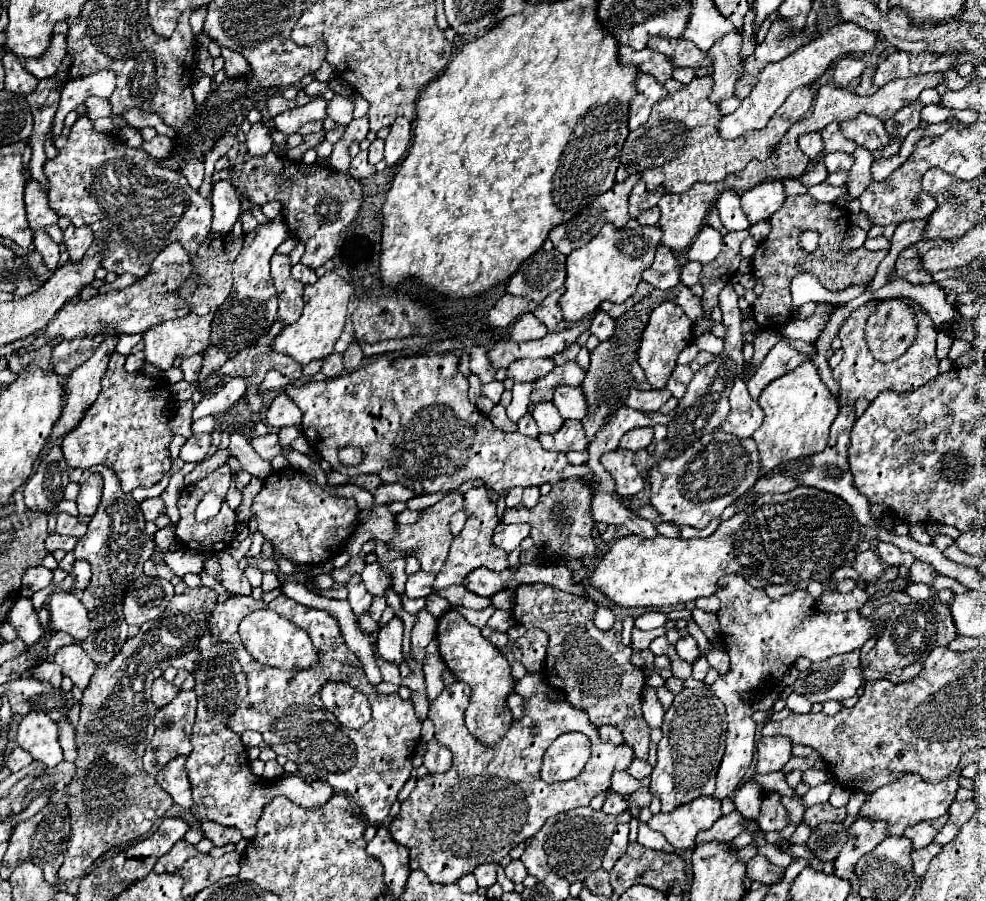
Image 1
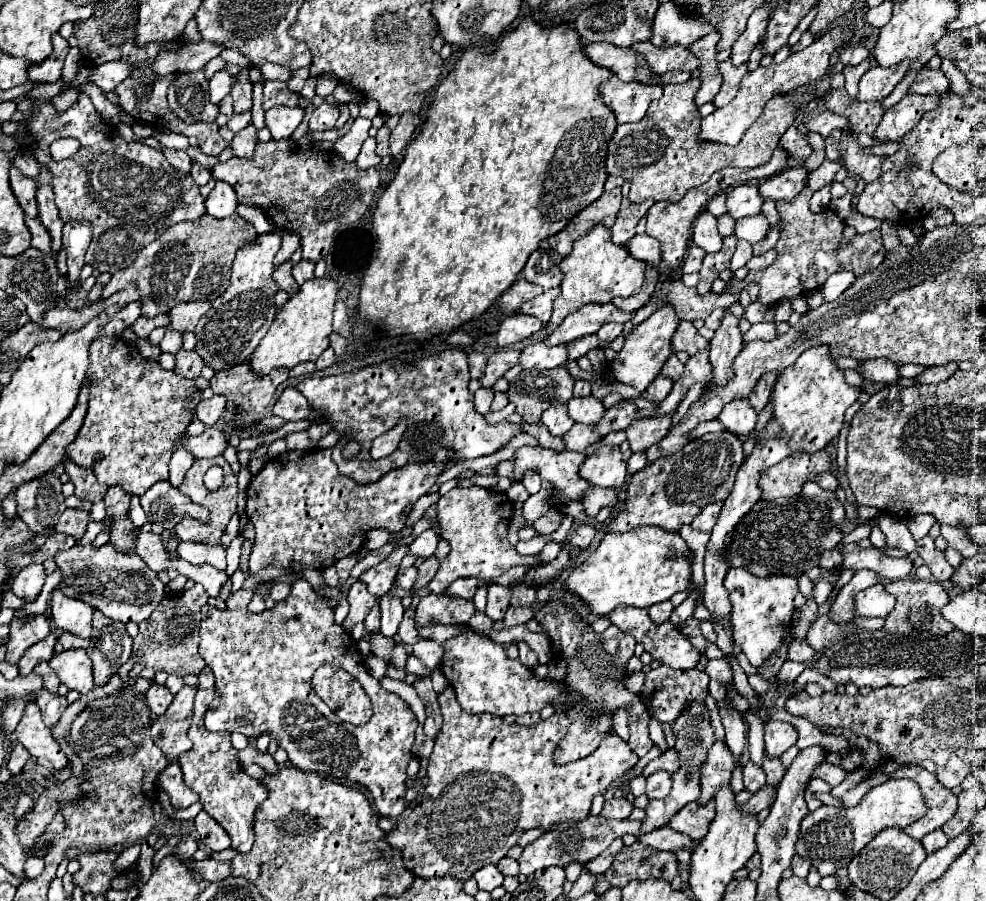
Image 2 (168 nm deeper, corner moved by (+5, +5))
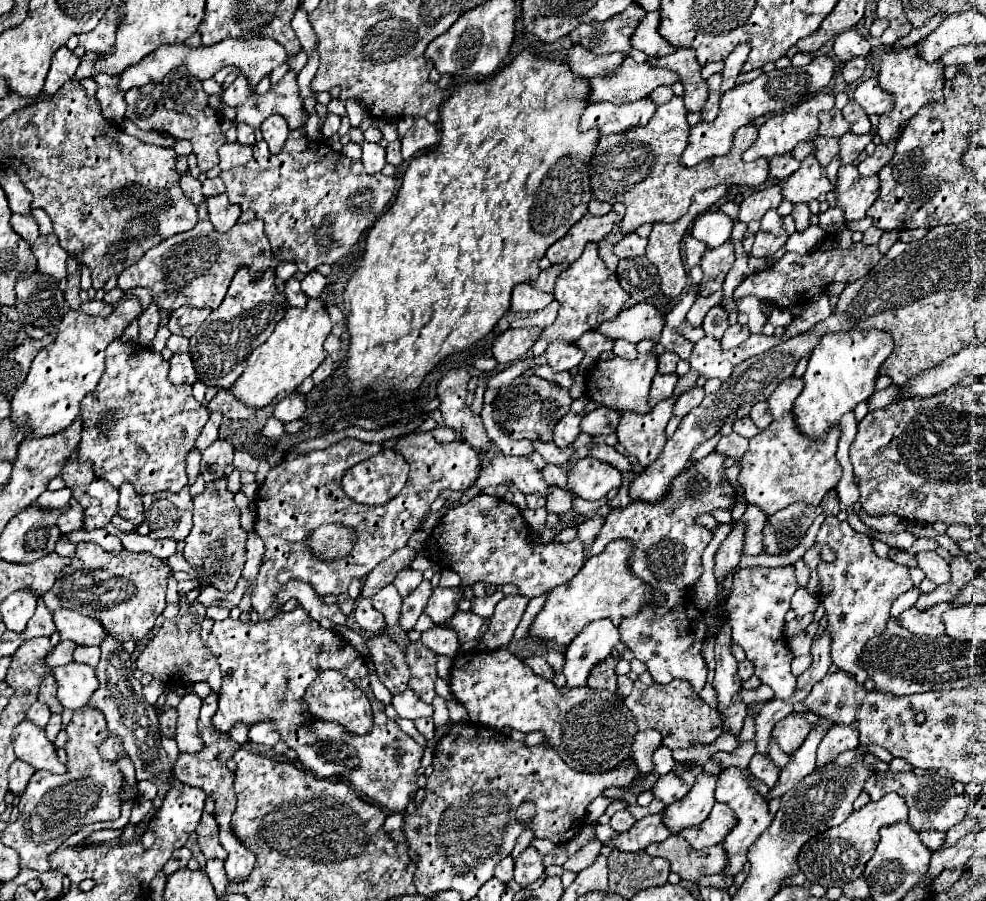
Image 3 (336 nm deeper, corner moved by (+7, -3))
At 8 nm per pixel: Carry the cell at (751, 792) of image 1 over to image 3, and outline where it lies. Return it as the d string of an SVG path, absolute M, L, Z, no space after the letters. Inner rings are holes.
M758 753L752 757L748 769L750 769L750 773L752 773L758 781L766 783L768 787L774 787L774 783L778 781L778 775L780 775L780 769L778 769L768 757L758 755Z

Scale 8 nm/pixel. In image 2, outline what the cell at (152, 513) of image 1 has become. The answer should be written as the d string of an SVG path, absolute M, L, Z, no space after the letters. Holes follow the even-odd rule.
M160 481L152 485L142 497L140 503L148 515L150 523L160 523L164 529L174 529L186 515L203 523L209 520L206 507L192 503L192 499L180 493L170 481Z

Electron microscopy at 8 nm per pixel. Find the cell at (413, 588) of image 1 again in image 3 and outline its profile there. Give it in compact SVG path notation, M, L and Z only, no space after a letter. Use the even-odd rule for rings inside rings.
M404 569L404 571L400 571L400 573L396 575L396 579L394 579L392 585L398 589L398 593L400 593L402 597L406 597L406 595L410 595L410 593L420 585L420 581L422 581L422 571Z

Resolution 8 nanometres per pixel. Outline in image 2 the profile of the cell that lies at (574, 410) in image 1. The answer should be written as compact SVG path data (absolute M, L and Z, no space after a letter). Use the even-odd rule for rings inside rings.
M572 397L566 407L568 407L568 415L574 421L590 423L590 425L596 425L604 417L604 411L606 411L602 401L596 397L584 397L584 399Z

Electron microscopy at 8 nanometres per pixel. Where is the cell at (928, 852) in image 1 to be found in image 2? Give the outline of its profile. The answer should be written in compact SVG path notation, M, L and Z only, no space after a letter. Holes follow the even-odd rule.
M936 829L936 831L928 833L928 835L924 835L924 839L922 839L922 845L924 845L926 853L938 851L938 849L940 849L940 847L944 847L946 843L948 843L948 837L944 835L944 831L942 831L942 829Z

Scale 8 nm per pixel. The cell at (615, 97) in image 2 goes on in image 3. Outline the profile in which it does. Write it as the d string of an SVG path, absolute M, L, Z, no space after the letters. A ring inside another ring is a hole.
M638 99L634 103L616 105L616 103L592 103L586 107L580 119L580 131L588 131L590 127L598 127L602 135L622 133L638 125L646 125L656 111L654 101Z

